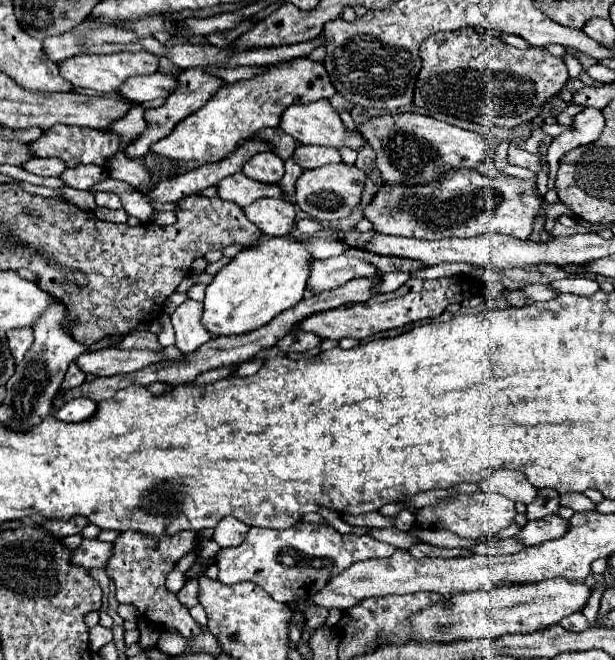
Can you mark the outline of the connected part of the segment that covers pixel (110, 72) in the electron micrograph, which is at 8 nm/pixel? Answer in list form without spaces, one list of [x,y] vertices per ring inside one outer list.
[[[113,52],[113,54],[77,54],[73,58],[67,58],[59,64],[59,74],[71,82],[77,88],[87,88],[95,92],[115,92],[121,82],[125,82],[129,76],[137,74],[153,74],[157,72],[157,56],[145,54],[145,52]]]

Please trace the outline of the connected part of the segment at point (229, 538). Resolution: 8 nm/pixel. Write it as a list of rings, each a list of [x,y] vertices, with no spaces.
[[[227,516],[225,520],[221,520],[213,532],[213,540],[221,546],[221,548],[235,548],[239,546],[245,536],[249,532],[247,524],[241,524],[237,518]]]

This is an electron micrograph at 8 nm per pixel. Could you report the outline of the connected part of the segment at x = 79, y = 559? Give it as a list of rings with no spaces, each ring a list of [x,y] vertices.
[[[83,540],[77,550],[71,554],[71,564],[81,566],[85,570],[91,568],[103,568],[105,560],[109,560],[111,544],[109,542],[99,542],[99,540]]]

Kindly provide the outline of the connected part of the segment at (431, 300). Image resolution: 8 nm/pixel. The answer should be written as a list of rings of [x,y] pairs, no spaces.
[[[453,276],[453,286],[451,286],[451,278],[437,278],[437,280],[409,278],[395,292],[377,294],[377,296],[369,298],[367,302],[359,302],[359,304],[353,304],[353,306],[341,306],[337,310],[319,312],[317,316],[305,318],[297,328],[305,330],[305,332],[313,332],[319,338],[335,338],[335,340],[355,338],[355,340],[363,340],[363,338],[373,336],[377,332],[385,332],[385,330],[391,330],[391,328],[401,328],[401,326],[407,326],[407,324],[417,322],[417,320],[437,318],[445,312],[445,308],[449,304],[453,304],[453,302],[461,304],[463,300],[473,298],[481,290],[483,290],[483,284],[471,280],[469,276]]]

